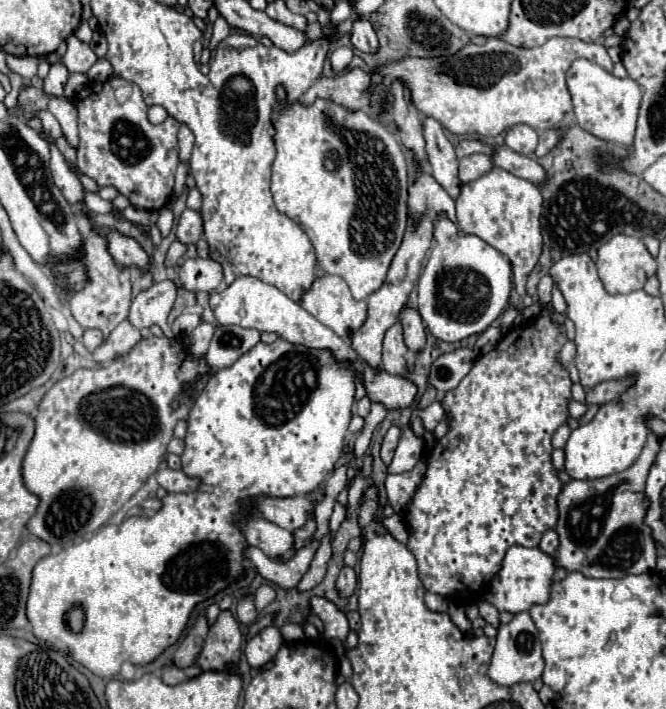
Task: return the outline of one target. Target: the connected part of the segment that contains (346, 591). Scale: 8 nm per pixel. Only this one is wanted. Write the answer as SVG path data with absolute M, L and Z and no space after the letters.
M343 567L341 573L339 573L339 577L337 577L335 587L337 587L337 593L341 597L351 597L355 593L355 587L357 587L357 575L355 575L355 571L351 567Z

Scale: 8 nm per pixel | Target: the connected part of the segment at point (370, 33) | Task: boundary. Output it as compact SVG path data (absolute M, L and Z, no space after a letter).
M359 17L359 21L355 21L355 25L351 29L351 43L361 53L379 51L379 41L375 37L375 29L371 29L371 23L363 17Z

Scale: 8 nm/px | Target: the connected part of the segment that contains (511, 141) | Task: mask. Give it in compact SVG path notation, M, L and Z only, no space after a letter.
M515 125L505 133L505 145L521 155L531 155L537 147L537 131L529 125Z

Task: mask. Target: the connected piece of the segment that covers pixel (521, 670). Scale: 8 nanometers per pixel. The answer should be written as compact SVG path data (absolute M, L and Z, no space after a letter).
M517 613L507 625L499 625L497 645L493 651L493 659L489 665L489 677L497 685L515 685L521 681L535 681L543 673L543 657L541 657L541 643L537 635L537 627L529 613Z

